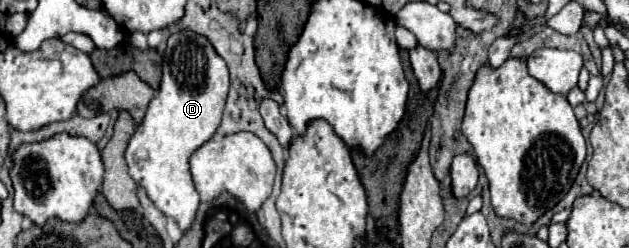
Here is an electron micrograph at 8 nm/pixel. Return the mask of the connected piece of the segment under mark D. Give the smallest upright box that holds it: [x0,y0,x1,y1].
[125,30,227,232]

